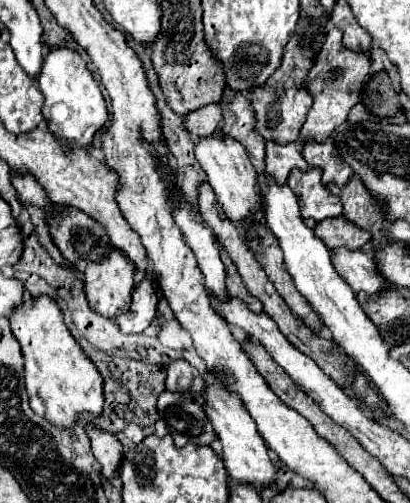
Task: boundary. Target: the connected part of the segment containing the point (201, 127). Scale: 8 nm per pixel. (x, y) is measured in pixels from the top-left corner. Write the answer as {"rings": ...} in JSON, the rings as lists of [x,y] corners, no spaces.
{"rings":[[[215,103],[215,105],[207,105],[207,107],[199,107],[195,111],[191,111],[185,121],[183,121],[183,129],[191,135],[197,135],[197,137],[203,137],[203,135],[209,135],[213,133],[219,123],[221,123],[221,105]]]}

